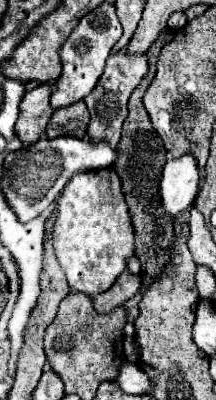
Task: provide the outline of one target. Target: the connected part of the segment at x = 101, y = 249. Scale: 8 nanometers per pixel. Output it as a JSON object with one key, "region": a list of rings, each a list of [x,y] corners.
{"region":[[[101,168],[95,172],[83,172],[83,176],[73,176],[57,200],[55,222],[51,228],[53,252],[55,258],[65,272],[67,284],[75,292],[83,292],[87,296],[97,296],[111,288],[111,284],[127,270],[127,260],[135,256],[135,232],[131,226],[129,208],[123,196],[121,178],[113,168]]]}

